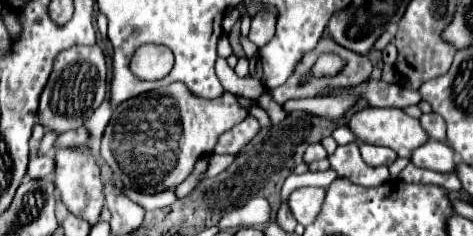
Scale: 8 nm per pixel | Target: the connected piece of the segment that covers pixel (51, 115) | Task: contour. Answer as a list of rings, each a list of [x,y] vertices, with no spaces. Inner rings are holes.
[[[98,45],[92,47],[70,47],[60,51],[54,59],[52,73],[38,101],[38,121],[46,131],[64,133],[68,129],[78,129],[84,119],[100,107],[106,97],[106,59]]]

